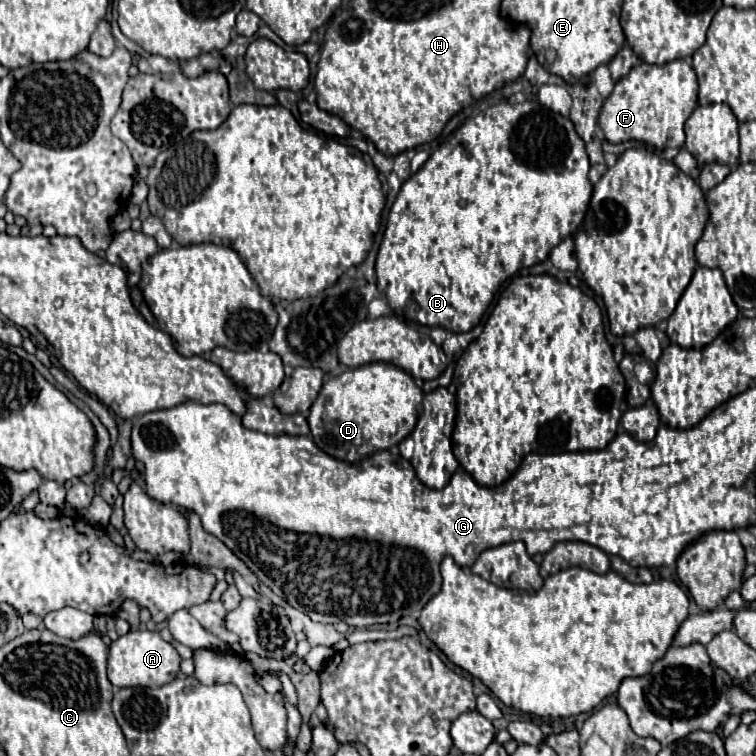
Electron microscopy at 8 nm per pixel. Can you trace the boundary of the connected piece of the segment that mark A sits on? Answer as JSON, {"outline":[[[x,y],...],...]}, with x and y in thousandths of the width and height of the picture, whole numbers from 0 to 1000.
{"outline":[[[180,833],[148,849],[146,868],[143,868],[143,897],[156,910],[177,910],[177,907],[209,910],[233,897],[238,886],[238,876],[241,870],[233,862],[233,857],[225,849],[220,849],[209,836]]]}

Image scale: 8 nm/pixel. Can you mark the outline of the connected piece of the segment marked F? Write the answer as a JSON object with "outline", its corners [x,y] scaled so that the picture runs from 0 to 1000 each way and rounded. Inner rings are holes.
{"outline":[[[889,79],[884,85],[844,85],[828,103],[815,108],[807,130],[799,132],[791,164],[804,188],[847,185],[870,198],[884,193],[899,196],[905,190],[905,161],[923,138],[921,95],[907,79]]]}

